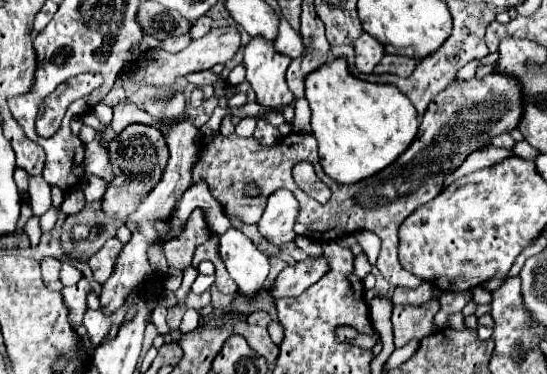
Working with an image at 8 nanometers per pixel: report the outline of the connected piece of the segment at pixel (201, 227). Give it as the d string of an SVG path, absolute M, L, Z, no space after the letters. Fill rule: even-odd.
M196 210L188 218L184 232L176 240L172 240L170 246L164 246L164 254L166 254L168 266L184 270L192 262L194 250L204 242L206 236L208 236L208 230L206 230L204 216L202 216L200 210Z

